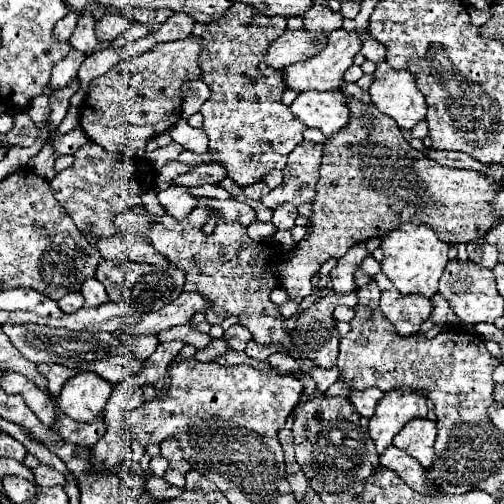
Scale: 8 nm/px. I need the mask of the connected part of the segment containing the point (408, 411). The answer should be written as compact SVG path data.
M399 387L387 391L383 401L375 407L375 413L369 421L369 435L375 441L377 453L383 453L393 437L417 417L427 417L427 397L423 393L415 393L417 389Z

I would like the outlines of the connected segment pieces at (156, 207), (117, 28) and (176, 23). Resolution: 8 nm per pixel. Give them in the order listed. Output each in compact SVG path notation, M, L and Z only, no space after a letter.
M155 191L143 193L143 195L141 195L141 205L143 205L149 213L153 213L153 215L165 215L165 209L159 205Z
M109 13L105 17L101 17L95 25L95 33L99 37L99 41L113 41L115 37L119 37L127 27L131 25L131 19L127 19L125 15L119 13Z
M175 13L173 17L169 17L155 33L155 41L177 41L177 39L185 39L191 35L195 21L191 21L191 17L187 17L187 13Z

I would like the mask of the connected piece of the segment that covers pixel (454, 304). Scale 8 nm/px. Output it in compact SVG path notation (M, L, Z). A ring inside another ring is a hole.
M449 261L439 281L439 293L451 303L451 309L457 313L461 323L493 323L503 315L503 297L497 293L493 271L473 261Z

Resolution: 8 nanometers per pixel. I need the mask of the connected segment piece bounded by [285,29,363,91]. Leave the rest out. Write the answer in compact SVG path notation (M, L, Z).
M343 29L339 31L333 31L329 35L329 43L327 47L317 55L317 57L311 57L309 61L303 61L303 63L295 63L295 65L289 65L285 69L285 85L287 89L293 89L293 91L309 91L309 89L317 89L317 91L335 91L343 85L343 73L349 69L349 65L353 63L353 57L359 53L363 45L363 39L361 35L357 33L347 33Z

